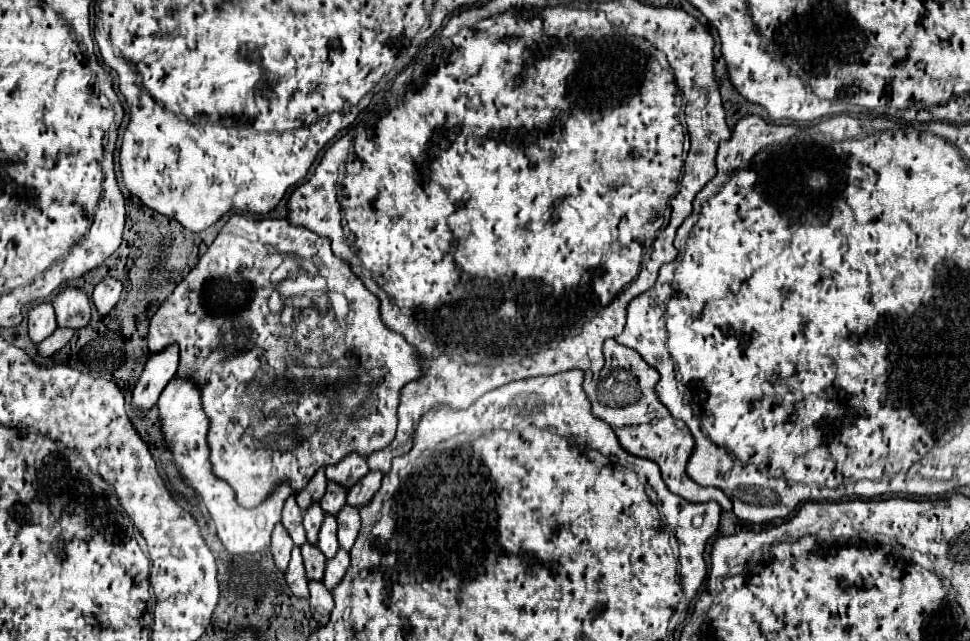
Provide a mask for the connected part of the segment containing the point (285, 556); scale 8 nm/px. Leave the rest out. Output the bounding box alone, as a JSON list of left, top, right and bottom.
[270,522,294,572]

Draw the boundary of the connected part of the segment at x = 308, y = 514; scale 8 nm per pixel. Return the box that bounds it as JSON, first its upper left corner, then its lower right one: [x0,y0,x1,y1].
[304,504,324,544]

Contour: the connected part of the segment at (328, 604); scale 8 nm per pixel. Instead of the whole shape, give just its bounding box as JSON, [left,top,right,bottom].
[308,580,334,624]

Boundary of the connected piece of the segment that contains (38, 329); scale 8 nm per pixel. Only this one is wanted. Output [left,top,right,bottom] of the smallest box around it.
[28,302,56,344]

